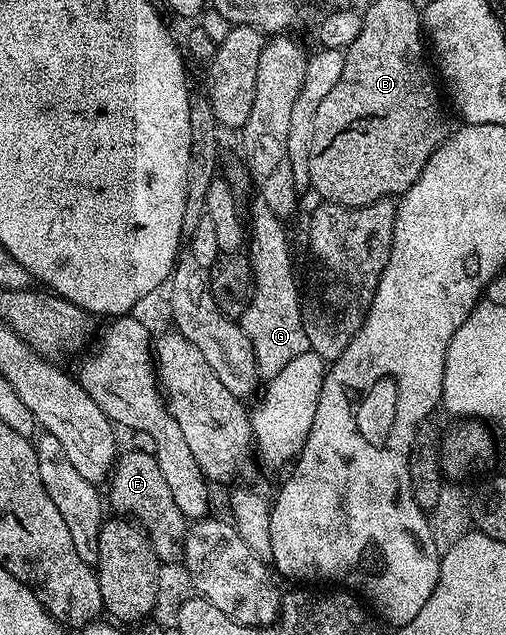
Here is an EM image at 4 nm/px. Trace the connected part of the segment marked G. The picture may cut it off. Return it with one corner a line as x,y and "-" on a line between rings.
254,197
253,218
247,222
247,257
253,269
253,299
239,320
251,340
257,372
262,379
279,375
291,360
309,350
307,332
301,315
302,295
297,294
297,278
293,275
293,258
289,255
286,223
260,198

